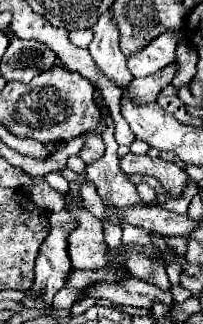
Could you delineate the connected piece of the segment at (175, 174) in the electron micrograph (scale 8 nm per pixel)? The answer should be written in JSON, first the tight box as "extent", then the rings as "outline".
{"extent":[119,154,187,196],"outline":[[[127,154],[119,160],[119,168],[125,174],[145,174],[145,176],[153,176],[157,178],[163,188],[173,194],[173,196],[181,196],[185,182],[187,182],[187,172],[183,168],[179,168],[173,162],[167,162],[163,158],[149,158],[145,156],[137,156],[137,154]]]}

